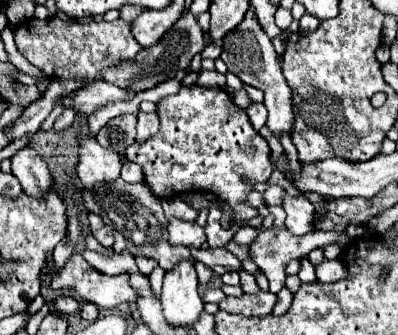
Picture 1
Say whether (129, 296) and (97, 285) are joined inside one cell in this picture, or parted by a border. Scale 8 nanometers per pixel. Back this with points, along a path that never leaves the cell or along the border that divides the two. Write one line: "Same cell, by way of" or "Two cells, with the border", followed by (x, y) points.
Same cell, by way of (113, 289)

